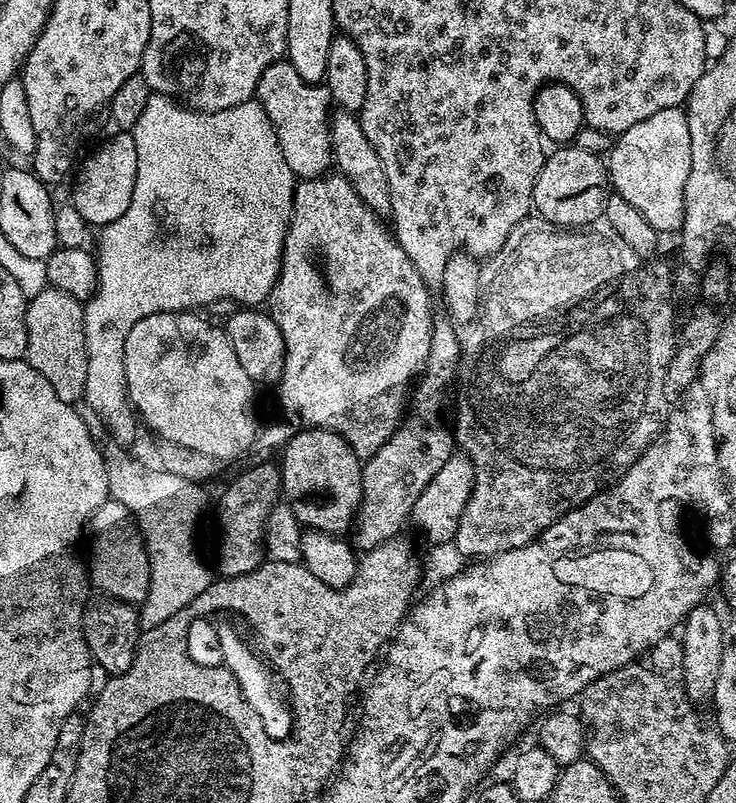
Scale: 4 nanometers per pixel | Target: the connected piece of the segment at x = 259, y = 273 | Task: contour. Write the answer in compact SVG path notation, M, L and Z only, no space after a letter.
M159 94L149 95L146 102L146 110L142 110L142 118L138 118L138 122L130 130L134 138L134 146L138 146L138 178L134 186L134 194L130 198L130 206L126 210L126 214L122 214L122 218L118 218L113 224L105 224L99 229L100 232L100 252L98 251L98 287L90 300L84 304L84 329L86 330L86 358L88 365L86 366L86 390L84 391L83 403L88 404L88 408L108 427L108 432L120 444L132 444L136 440L136 424L138 428L138 418L134 413L134 409L128 398L128 383L126 382L126 370L124 369L124 347L126 346L126 338L130 334L130 330L138 322L142 322L142 318L146 318L152 314L159 312L186 312L189 310L204 310L207 306L214 306L220 300L230 300L236 306L260 306L267 301L272 295L272 287L276 285L280 279L280 257L284 255L284 239L288 234L288 223L292 217L292 195L298 183L297 177L292 175L290 166L286 166L286 158L282 158L282 146L278 146L278 134L274 134L274 126L270 122L270 118L266 114L264 107L258 102L249 102L239 104L233 108L227 108L221 112L198 112L187 106L181 106L177 101Z

